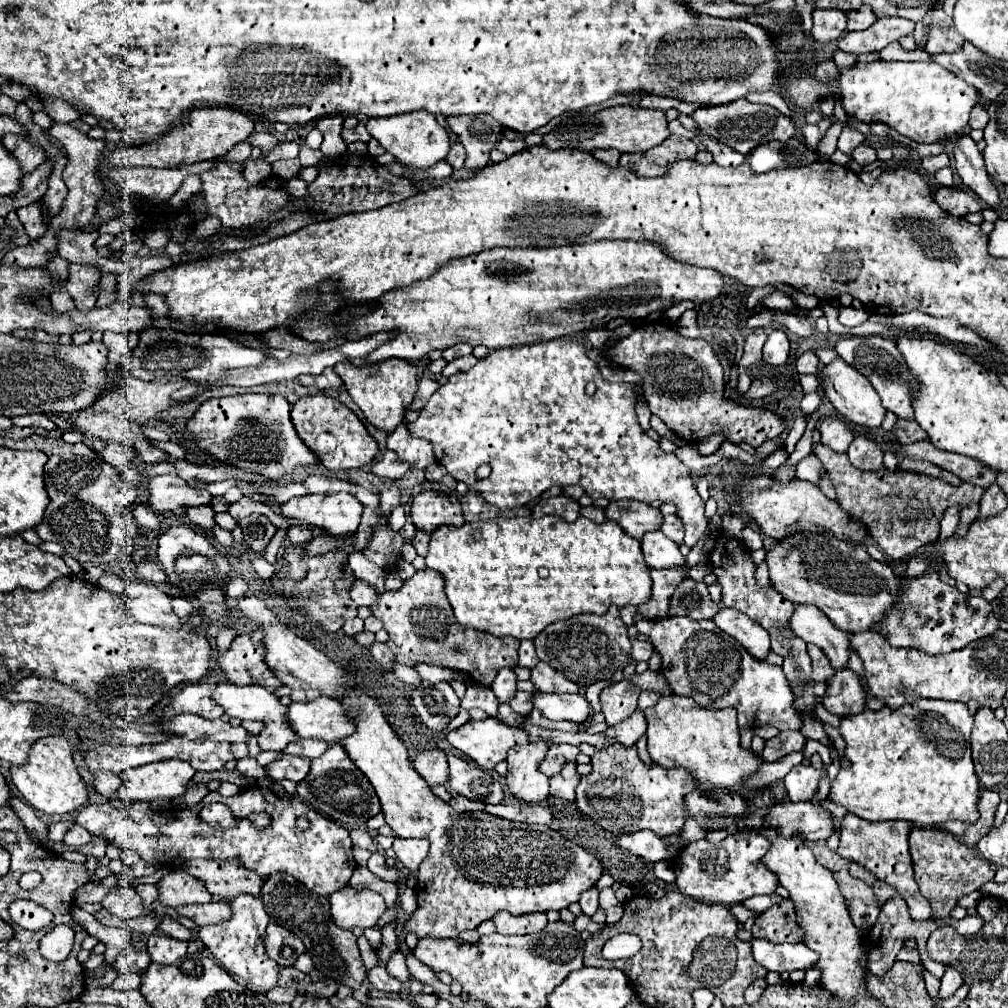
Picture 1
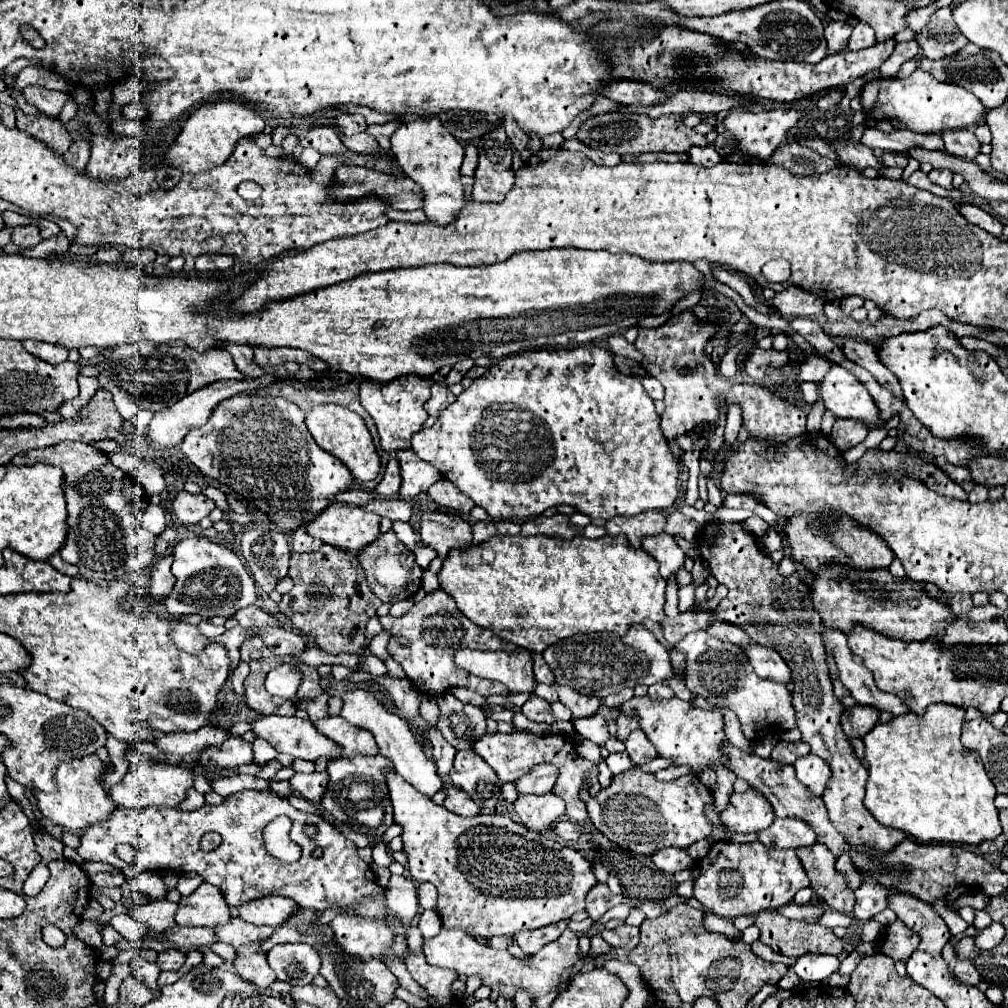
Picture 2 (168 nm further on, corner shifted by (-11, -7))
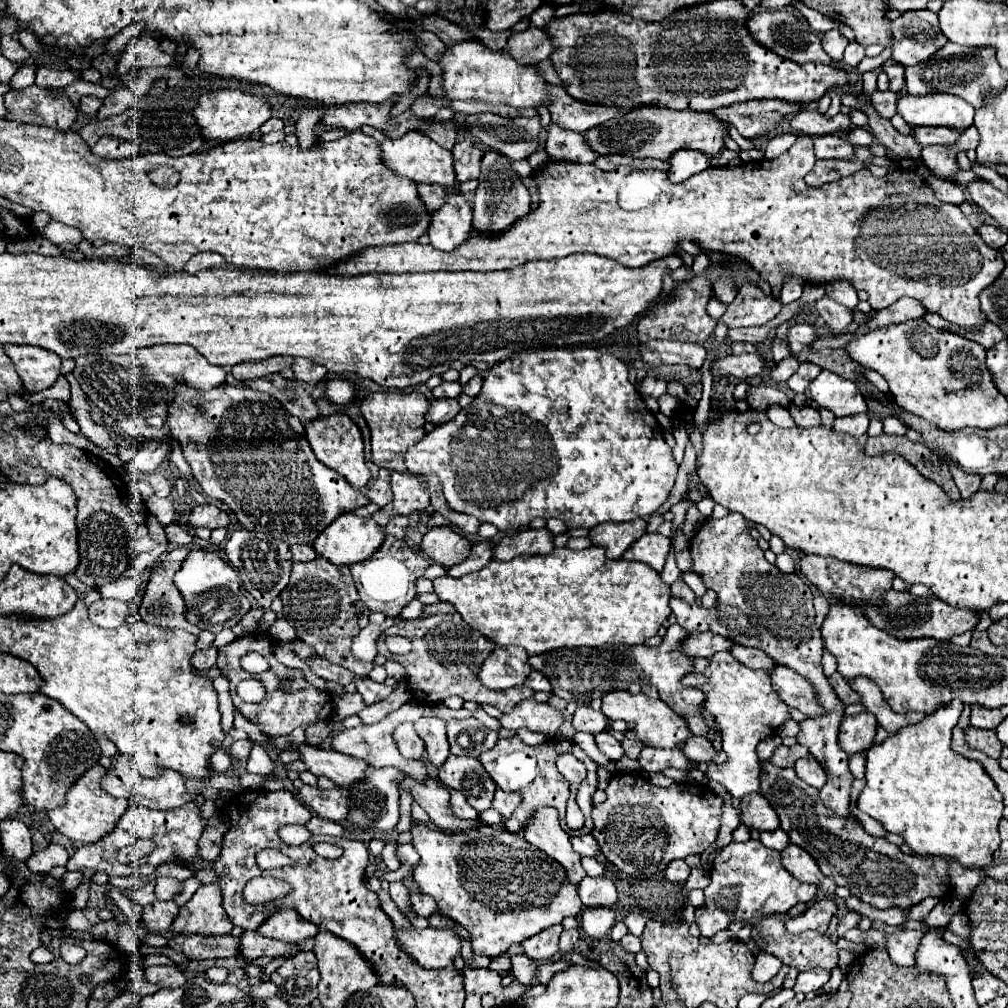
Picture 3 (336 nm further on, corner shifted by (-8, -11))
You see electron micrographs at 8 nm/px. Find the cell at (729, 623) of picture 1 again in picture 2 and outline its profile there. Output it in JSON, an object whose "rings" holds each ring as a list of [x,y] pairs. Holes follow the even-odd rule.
{"rings":[[[749,643],[743,651],[749,657],[749,663],[753,665],[753,669],[759,677],[765,677],[765,679],[771,679],[777,683],[791,681],[791,671],[775,649],[763,647],[759,643]]]}

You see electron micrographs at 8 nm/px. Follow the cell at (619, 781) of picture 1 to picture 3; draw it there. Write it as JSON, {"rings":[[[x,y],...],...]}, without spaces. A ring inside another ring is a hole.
{"rings":[[[616,773],[606,787],[606,803],[594,807],[594,837],[604,853],[604,857],[618,867],[624,875],[652,875],[662,873],[670,861],[684,859],[688,855],[700,855],[706,847],[716,841],[722,817],[724,799],[714,795],[706,785],[696,783],[674,783],[670,787],[656,787],[646,777],[638,773]]]}

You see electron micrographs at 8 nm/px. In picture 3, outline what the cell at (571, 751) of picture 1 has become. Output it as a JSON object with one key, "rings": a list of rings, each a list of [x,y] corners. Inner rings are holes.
{"rings":[[[496,789],[494,799],[492,799],[492,807],[494,807],[504,819],[508,819],[508,817],[514,813],[514,809],[518,807],[518,803],[520,803],[518,795],[506,793],[506,791],[502,791],[502,789]]]}

